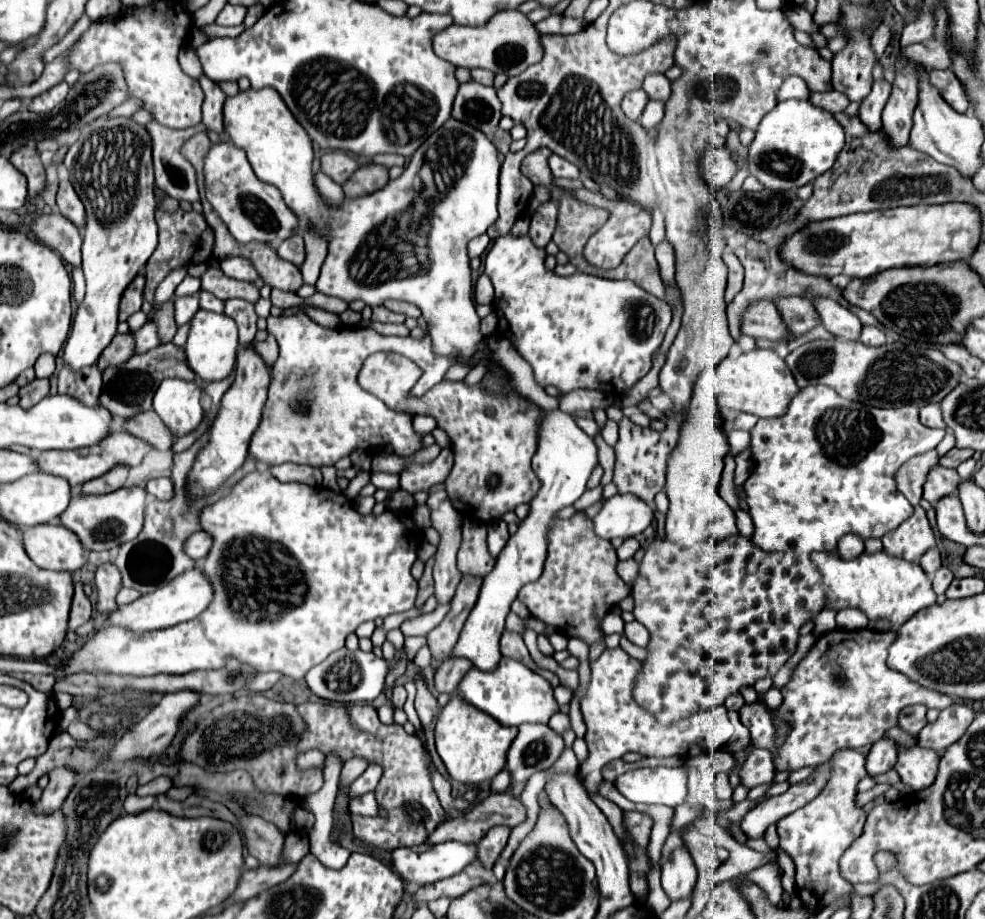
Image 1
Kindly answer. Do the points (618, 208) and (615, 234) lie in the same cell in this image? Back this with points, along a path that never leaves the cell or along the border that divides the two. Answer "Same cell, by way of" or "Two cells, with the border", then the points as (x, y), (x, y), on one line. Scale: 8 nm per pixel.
Same cell, by way of (620, 221)

